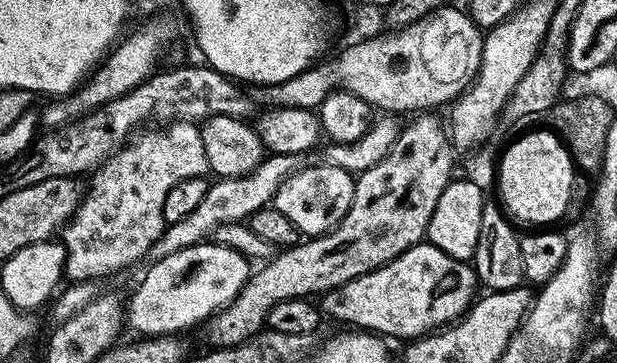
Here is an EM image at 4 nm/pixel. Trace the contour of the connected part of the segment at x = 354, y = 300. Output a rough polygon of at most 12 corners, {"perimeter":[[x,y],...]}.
{"perimeter":[[427,240],[319,305],[416,340],[468,313],[477,273]]}

